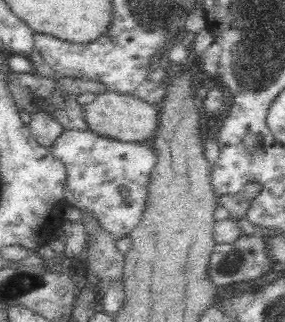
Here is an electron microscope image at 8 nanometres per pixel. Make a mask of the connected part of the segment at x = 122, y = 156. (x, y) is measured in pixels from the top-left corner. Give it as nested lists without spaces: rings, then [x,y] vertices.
[[[90,129],[64,130],[49,148],[67,172],[66,206],[80,209],[88,218],[94,218],[98,227],[112,234],[115,240],[129,237],[145,213],[150,178],[158,163],[150,143],[111,140]]]

